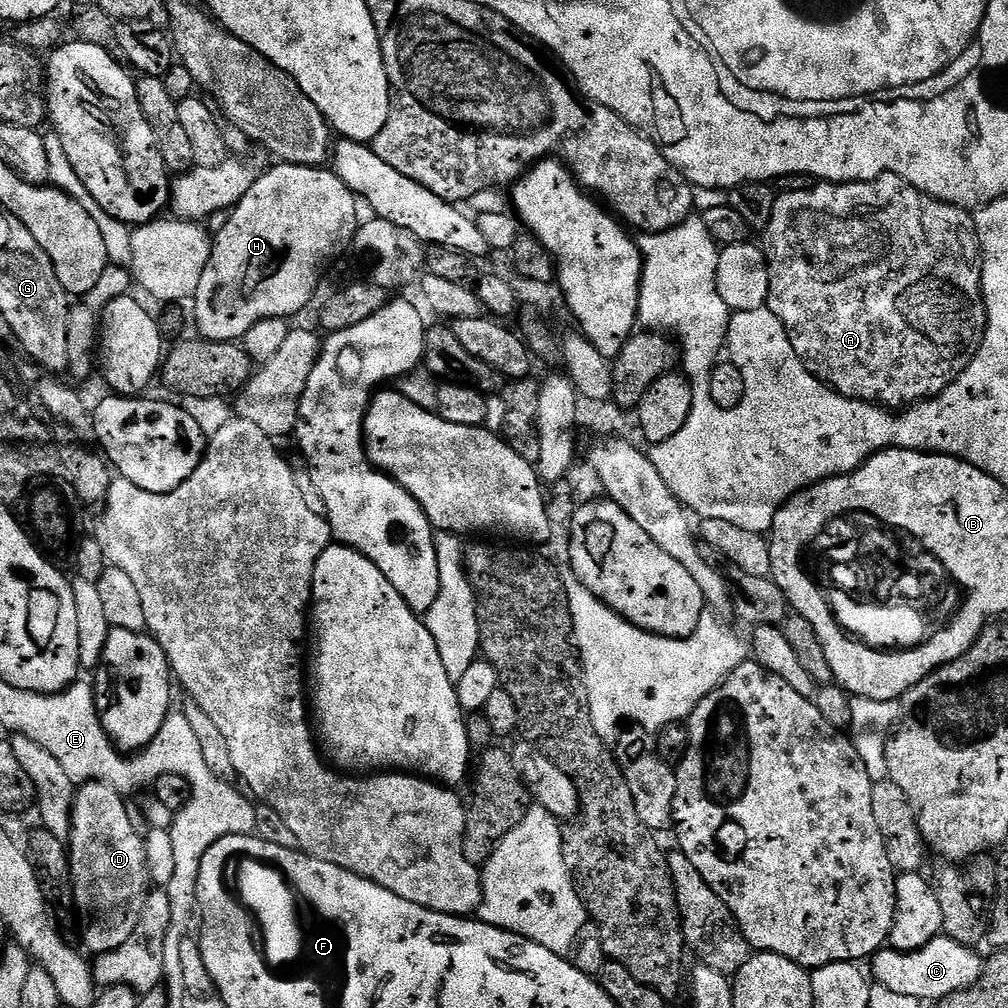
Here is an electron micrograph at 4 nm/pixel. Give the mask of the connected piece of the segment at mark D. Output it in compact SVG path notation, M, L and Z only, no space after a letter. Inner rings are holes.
M90 780L87 784L79 785L76 789L76 799L72 803L72 835L70 837L70 859L72 862L72 898L75 911L80 916L80 928L84 931L84 944L92 951L92 954L101 952L113 952L130 934L134 932L140 921L140 913L144 907L144 902L148 898L150 891L149 868L147 860L147 850L145 848L145 837L136 829L136 824L132 821L132 816L128 813L128 804L125 797L114 786L104 784L101 780Z

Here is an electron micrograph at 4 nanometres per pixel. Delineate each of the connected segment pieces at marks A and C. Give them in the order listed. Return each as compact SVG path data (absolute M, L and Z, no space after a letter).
M889 172L873 180L859 180L856 184L820 182L815 186L817 188L800 188L797 192L781 191L776 197L774 214L766 229L766 255L770 274L767 308L783 322L798 358L802 358L809 372L840 395L851 400L865 400L868 404L879 404L889 410L900 410L939 396L942 390L946 390L946 386L950 386L963 374L966 366L970 366L974 354L978 354L982 346L984 332L988 328L988 311L980 285L980 239L976 236L973 213L958 204L947 204L927 196L910 186L910 182L901 176Z
M943 934L935 936L926 946L913 952L900 952L899 949L885 946L871 957L871 975L875 983L895 990L898 994L907 994L922 1002L935 1002L943 996L954 994L963 988L969 988L984 970L984 960L976 953L975 947L954 942Z

